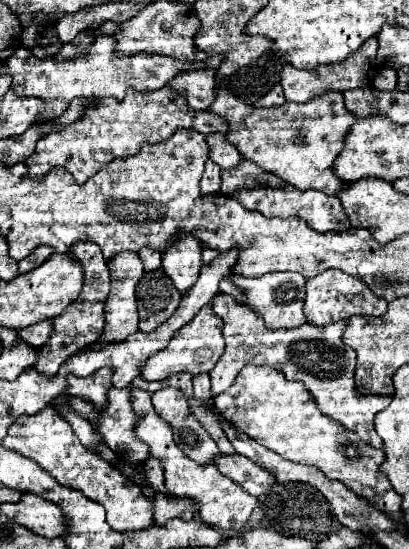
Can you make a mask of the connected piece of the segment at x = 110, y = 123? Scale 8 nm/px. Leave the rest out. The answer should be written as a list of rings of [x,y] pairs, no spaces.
[[[157,89],[157,91],[129,91],[123,101],[115,101],[109,97],[103,99],[85,99],[85,111],[83,117],[67,127],[49,129],[35,147],[35,153],[27,157],[23,163],[27,165],[27,175],[31,179],[43,179],[53,167],[67,169],[79,185],[83,185],[89,177],[93,177],[97,171],[101,171],[109,161],[117,157],[135,155],[143,141],[165,141],[169,135],[173,135],[177,129],[195,129],[205,135],[209,133],[227,133],[229,125],[223,117],[209,113],[209,123],[205,121],[203,111],[195,111],[187,105],[187,99],[169,89]]]

